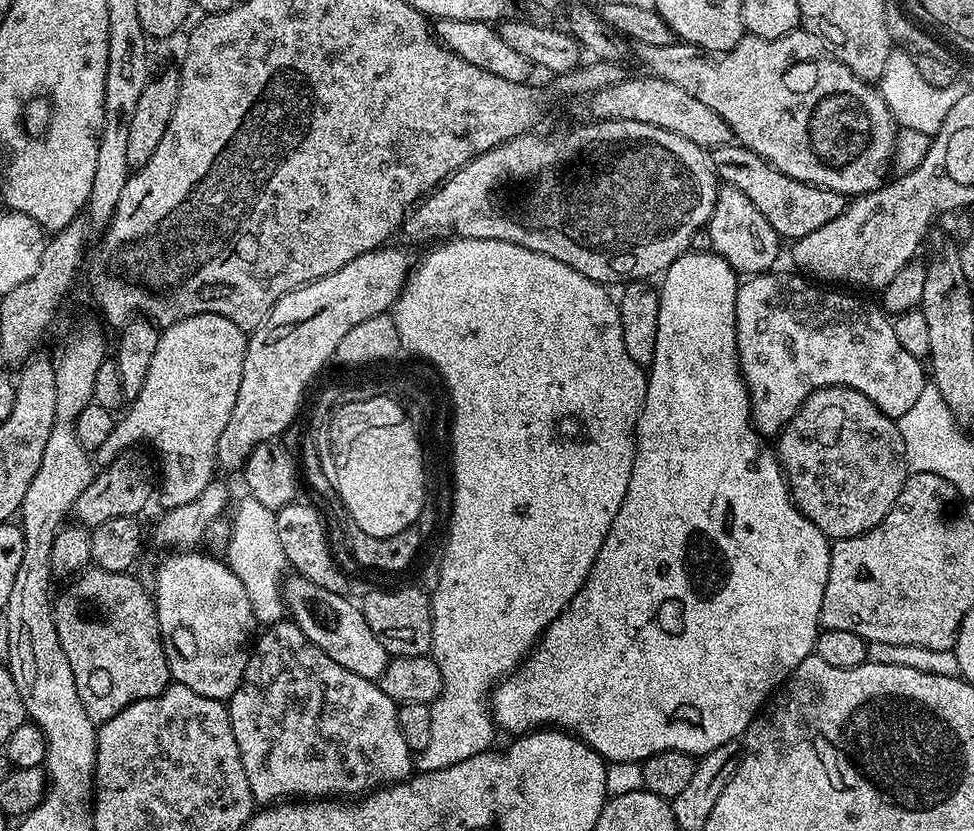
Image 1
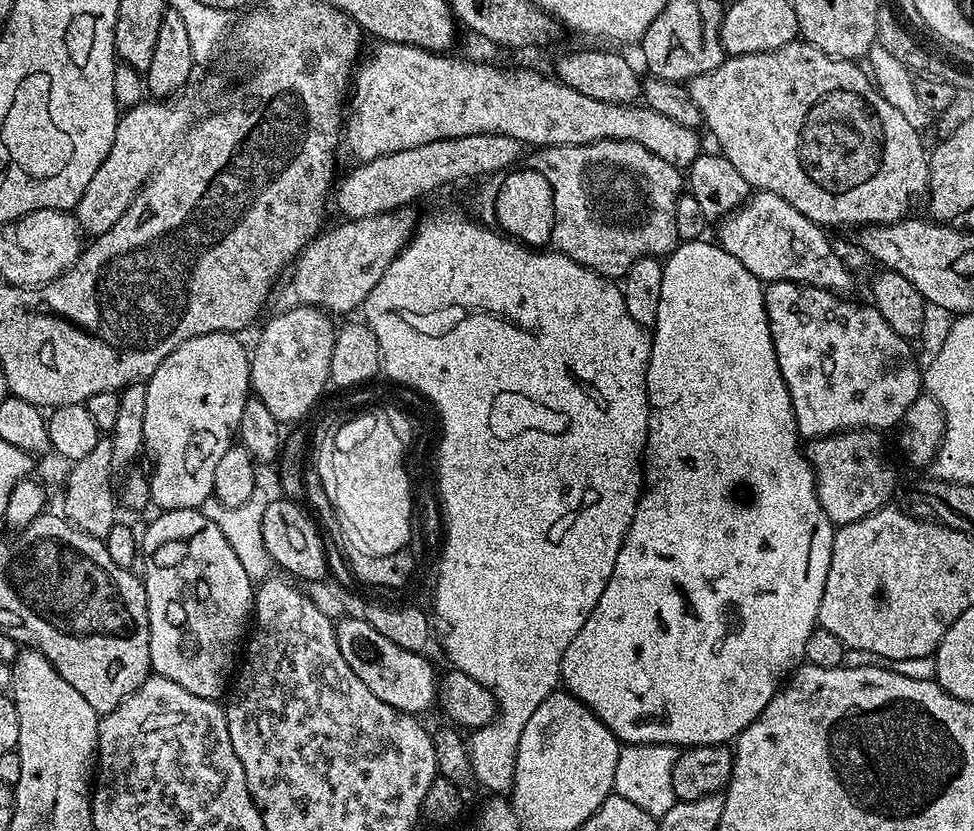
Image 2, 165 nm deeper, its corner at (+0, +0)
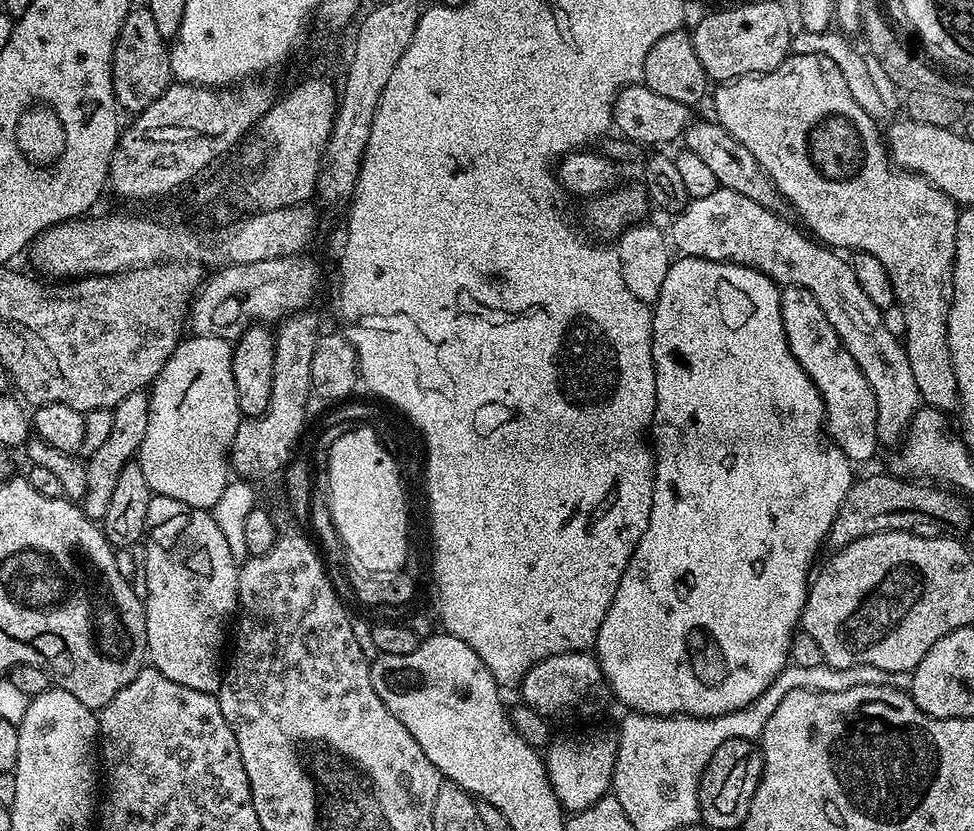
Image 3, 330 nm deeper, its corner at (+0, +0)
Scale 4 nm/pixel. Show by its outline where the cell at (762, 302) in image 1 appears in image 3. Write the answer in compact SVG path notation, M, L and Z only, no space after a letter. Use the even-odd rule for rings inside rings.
M785 287L780 293L780 305L790 350L824 400L829 437L848 455L849 460L870 459L878 449L876 403L870 382L866 382L858 362L850 358L846 346L838 338L834 326L830 326L826 314L822 314L822 306L818 306L810 290Z

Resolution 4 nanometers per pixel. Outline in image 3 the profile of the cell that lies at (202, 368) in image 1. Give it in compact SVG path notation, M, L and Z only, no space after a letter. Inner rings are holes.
M189 335L181 339L179 346L170 354L166 366L156 375L155 380L150 385L150 395L148 398L150 406L150 418L146 426L146 438L142 438L142 446L138 453L138 463L142 474L146 474L146 482L152 488L153 493L166 498L174 498L178 502L186 502L186 506L203 508L210 510L222 498L222 490L226 490L230 479L230 449L232 439L238 430L242 419L240 407L238 406L238 394L234 394L234 370L232 369L232 344L222 338L202 338L201 336Z

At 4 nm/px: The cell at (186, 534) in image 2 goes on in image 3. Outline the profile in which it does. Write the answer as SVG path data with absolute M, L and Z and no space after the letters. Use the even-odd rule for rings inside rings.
M153 495L150 502L150 510L146 510L146 539L143 541L144 556L142 552L142 580L144 576L144 592L142 588L142 599L144 601L144 613L146 614L146 638L148 639L147 659L151 667L156 668L170 682L178 682L178 686L190 686L190 690L199 692L219 693L222 679L222 660L220 664L220 651L224 648L224 631L228 628L228 619L235 617L238 612L240 595L238 594L238 561L234 554L230 554L230 545L227 544L222 530L218 530L218 522L214 522L211 511L194 506L186 506L186 502L178 502L174 498Z

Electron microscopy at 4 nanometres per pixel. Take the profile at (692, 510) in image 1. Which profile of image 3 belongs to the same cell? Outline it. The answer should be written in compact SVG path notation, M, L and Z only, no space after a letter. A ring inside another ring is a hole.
M680 256L673 259L668 265L666 282L662 282L662 294L658 294L656 303L652 308L652 365L656 375L656 409L652 415L652 427L650 429L650 444L654 449L654 475L652 477L652 509L646 530L622 574L622 582L618 582L618 590L614 594L614 602L610 602L610 610L606 610L606 618L602 618L602 626L596 635L594 655L602 674L606 678L611 695L616 696L632 712L640 712L643 716L721 716L736 712L752 704L762 695L778 678L783 668L789 667L788 651L792 641L792 633L797 631L804 614L804 603L808 597L810 587L810 573L813 571L812 559L820 548L820 543L829 539L832 523L836 521L838 510L846 498L854 483L852 476L853 461L848 455L829 437L826 431L826 413L824 411L824 400L820 392L814 386L814 382L802 370L802 366L794 358L794 354L788 345L786 330L782 322L782 306L780 305L781 289L768 276L756 272L753 268L744 268L740 264L720 264L716 260L703 260L697 256Z

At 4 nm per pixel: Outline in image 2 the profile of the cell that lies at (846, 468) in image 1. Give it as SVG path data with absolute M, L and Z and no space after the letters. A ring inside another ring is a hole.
M854 428L809 439L806 455L816 475L818 502L833 526L858 522L885 507L896 488L896 472L888 461L879 431Z

